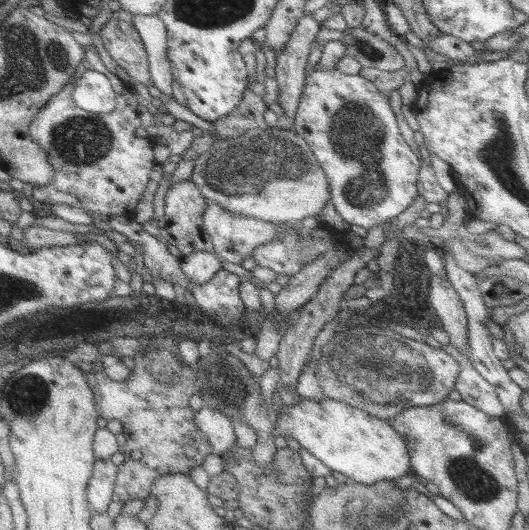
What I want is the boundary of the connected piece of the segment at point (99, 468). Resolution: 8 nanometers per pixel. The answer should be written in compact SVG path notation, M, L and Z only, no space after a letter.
M95 459L87 481L86 501L95 513L104 513L114 490L117 465L109 459Z

